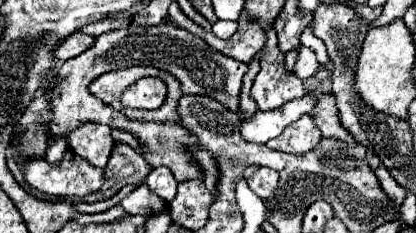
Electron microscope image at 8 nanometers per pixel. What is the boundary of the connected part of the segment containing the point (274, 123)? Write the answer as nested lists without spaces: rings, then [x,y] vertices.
[[[301,97],[285,103],[275,111],[257,111],[253,119],[241,121],[241,135],[253,143],[267,143],[277,137],[289,123],[313,109],[315,101],[311,97]]]

